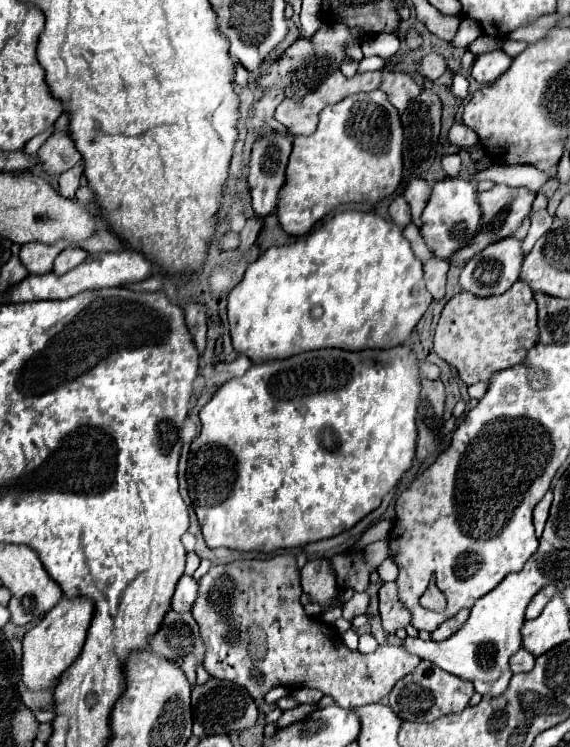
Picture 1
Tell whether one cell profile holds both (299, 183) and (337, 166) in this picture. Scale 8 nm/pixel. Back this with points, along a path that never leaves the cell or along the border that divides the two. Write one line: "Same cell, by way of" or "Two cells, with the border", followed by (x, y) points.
Same cell, by way of (307, 186), (322, 174)

